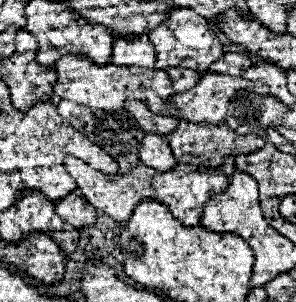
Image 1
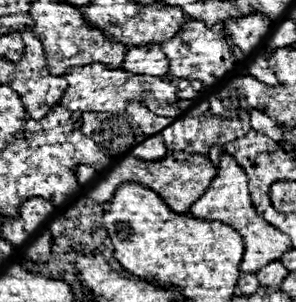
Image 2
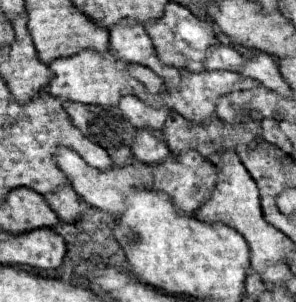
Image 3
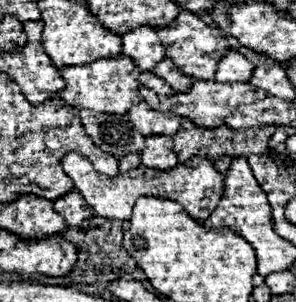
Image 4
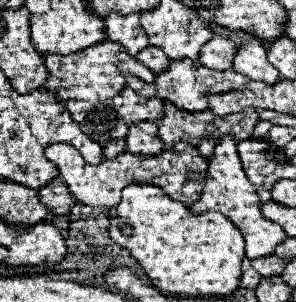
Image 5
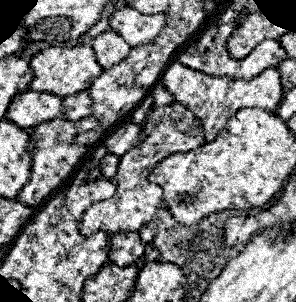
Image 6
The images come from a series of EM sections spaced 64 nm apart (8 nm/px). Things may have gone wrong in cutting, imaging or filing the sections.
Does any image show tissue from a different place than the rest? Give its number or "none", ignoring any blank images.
none

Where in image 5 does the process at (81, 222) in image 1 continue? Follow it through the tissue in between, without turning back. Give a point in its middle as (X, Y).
(55, 195)

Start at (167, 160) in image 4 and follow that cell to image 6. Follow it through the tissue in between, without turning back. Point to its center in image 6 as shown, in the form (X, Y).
(121, 137)

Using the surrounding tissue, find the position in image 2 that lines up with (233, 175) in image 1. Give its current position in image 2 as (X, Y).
(225, 167)

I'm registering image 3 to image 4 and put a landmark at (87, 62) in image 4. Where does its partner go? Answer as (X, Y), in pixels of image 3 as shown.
(73, 53)

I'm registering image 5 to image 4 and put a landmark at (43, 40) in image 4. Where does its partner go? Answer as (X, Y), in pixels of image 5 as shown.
(29, 32)

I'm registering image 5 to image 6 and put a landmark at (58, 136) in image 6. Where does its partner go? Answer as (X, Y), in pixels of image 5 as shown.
(114, 56)

